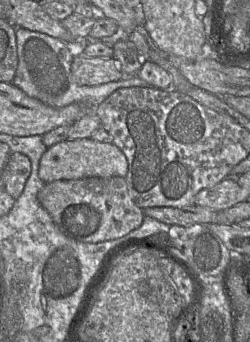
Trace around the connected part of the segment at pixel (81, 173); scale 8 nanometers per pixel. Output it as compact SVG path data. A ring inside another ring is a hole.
M92 138L64 140L46 149L39 162L38 175L46 184L57 180L77 180L87 177L125 178L128 162L123 152L113 143L103 143Z

